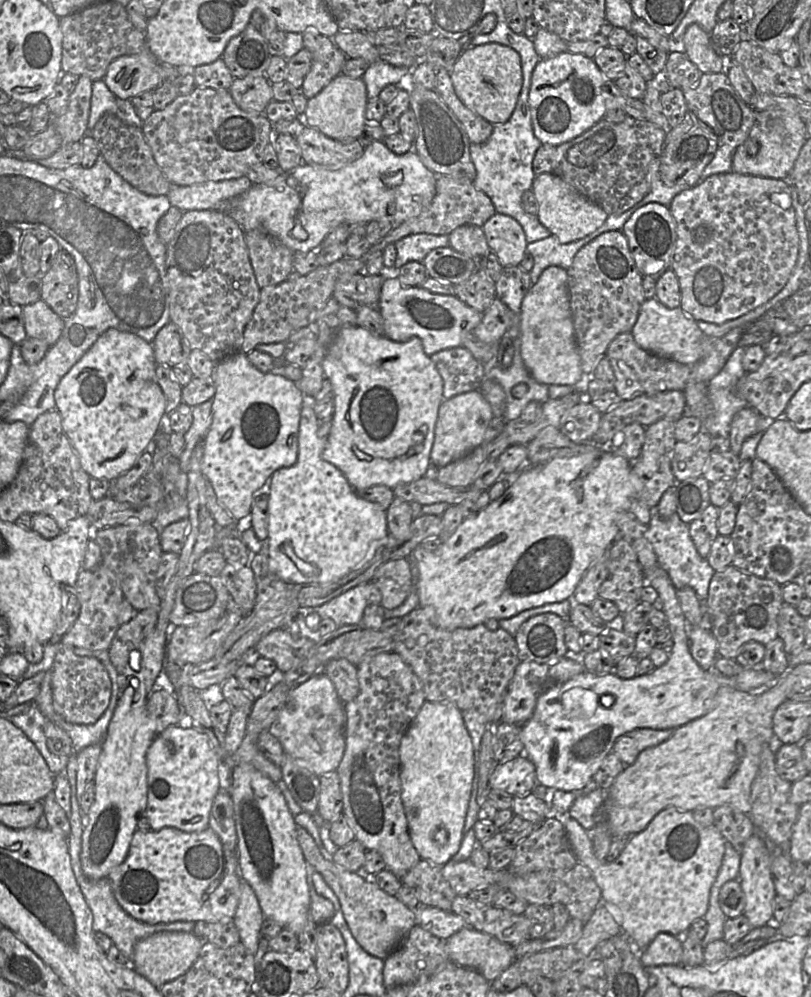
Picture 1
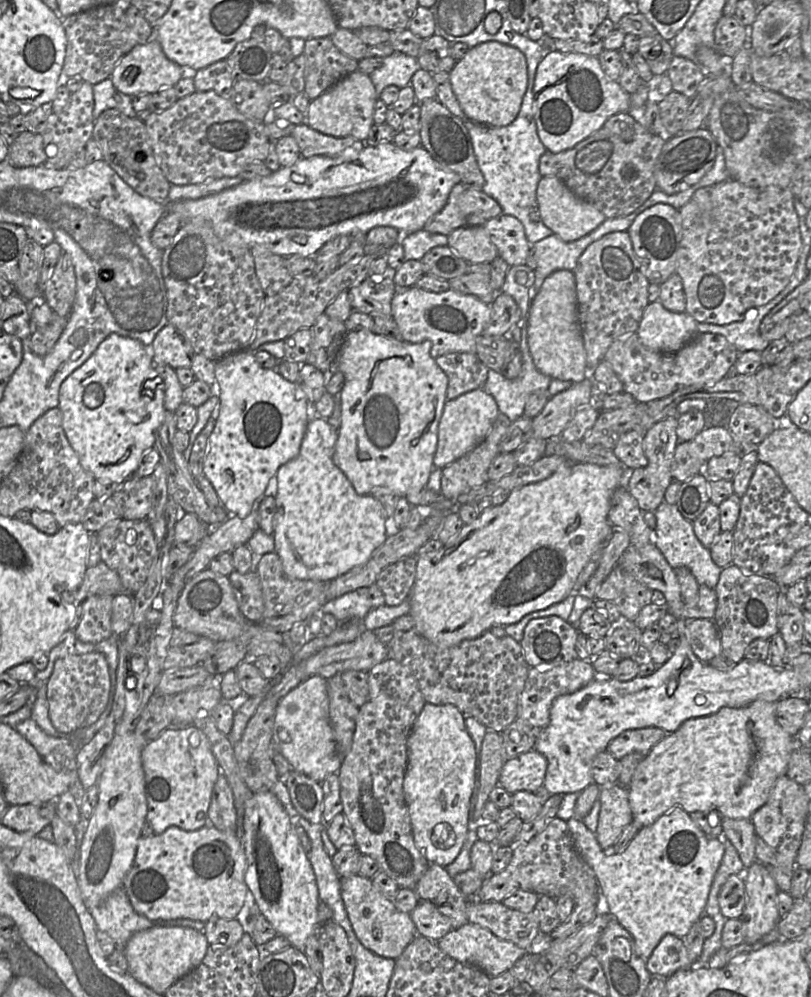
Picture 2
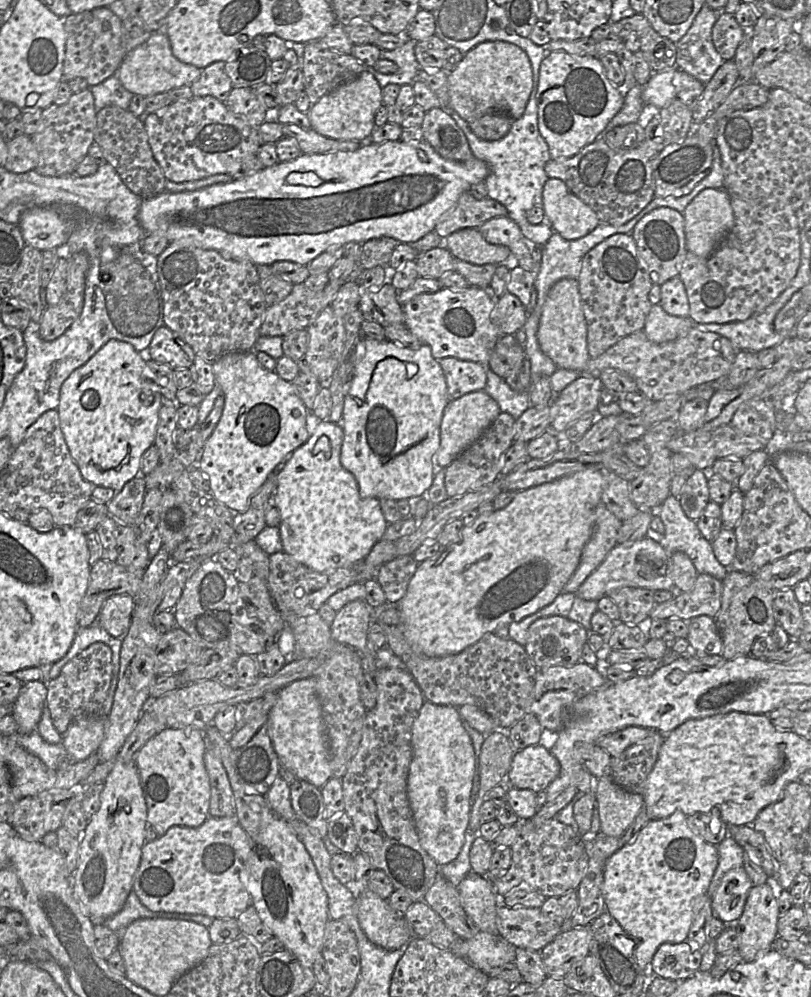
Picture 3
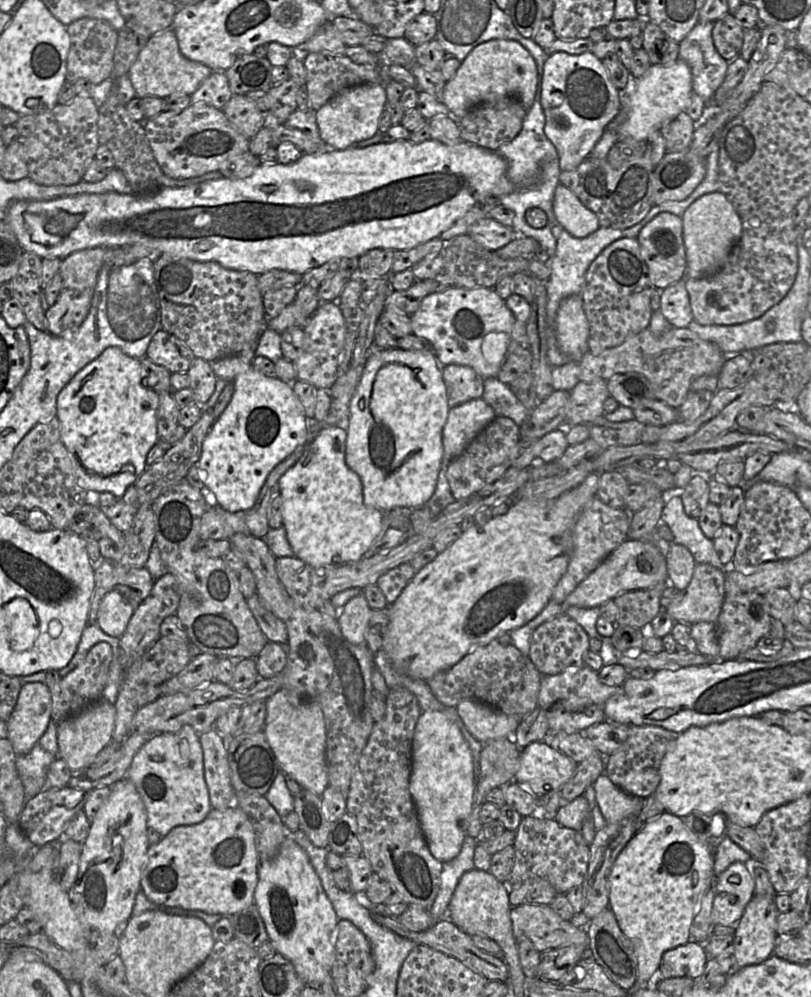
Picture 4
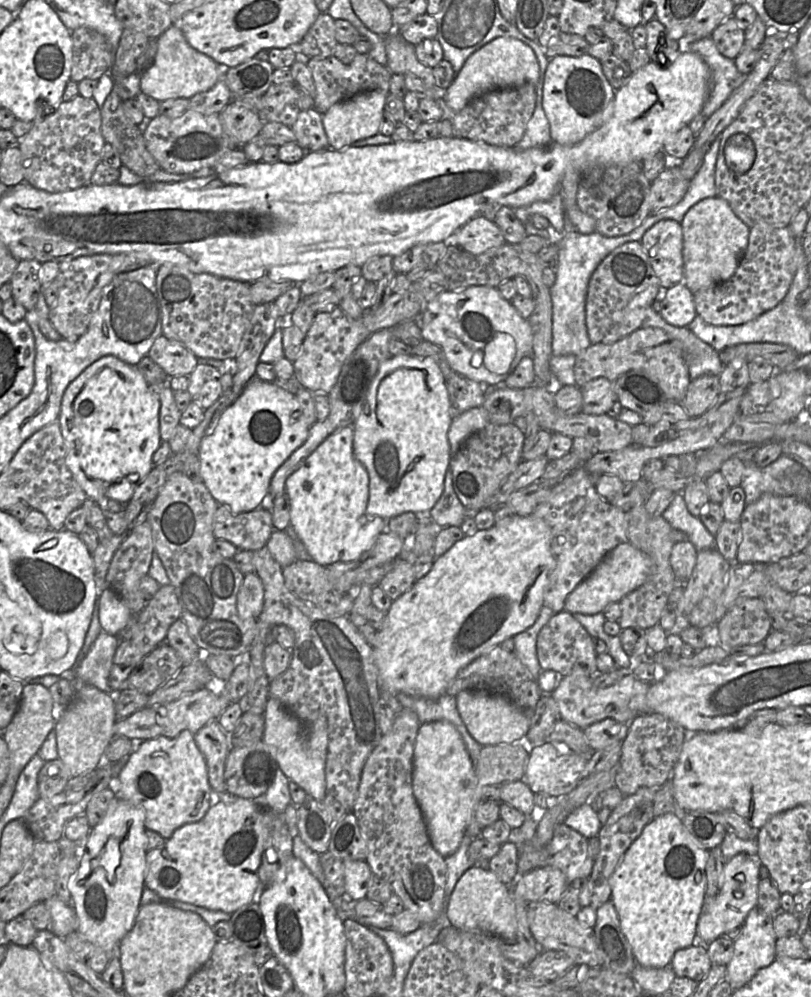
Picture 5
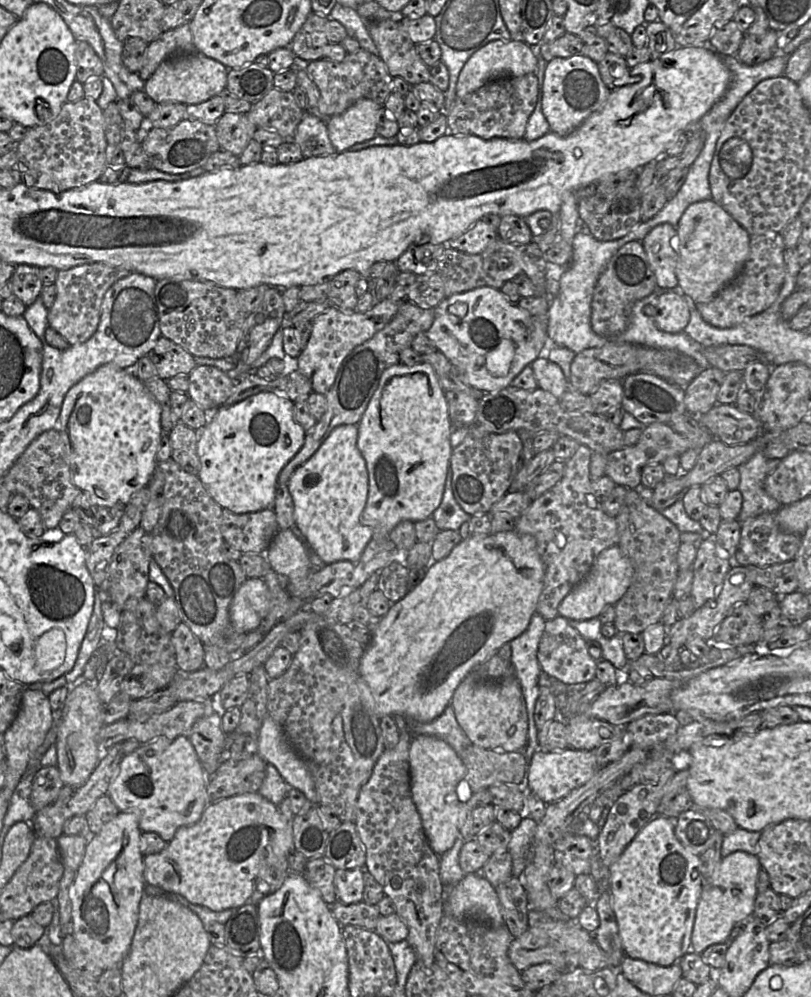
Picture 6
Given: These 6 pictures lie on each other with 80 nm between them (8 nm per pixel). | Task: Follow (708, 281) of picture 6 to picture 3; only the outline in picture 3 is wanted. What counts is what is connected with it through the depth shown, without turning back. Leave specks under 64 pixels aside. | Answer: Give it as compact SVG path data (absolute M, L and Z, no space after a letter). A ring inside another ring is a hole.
M704 189L688 204L682 214L685 221L686 249L702 258L715 252L735 223L731 197L724 189Z

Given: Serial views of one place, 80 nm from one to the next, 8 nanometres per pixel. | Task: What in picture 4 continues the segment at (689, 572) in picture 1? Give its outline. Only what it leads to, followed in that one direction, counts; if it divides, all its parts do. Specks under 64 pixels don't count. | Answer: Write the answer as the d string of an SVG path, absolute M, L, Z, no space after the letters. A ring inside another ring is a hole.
M678 492L665 494L667 498L660 520L673 534L671 543L685 546L696 563L707 563L726 573L728 567L720 561L712 539L704 535L696 518L685 513L681 495Z

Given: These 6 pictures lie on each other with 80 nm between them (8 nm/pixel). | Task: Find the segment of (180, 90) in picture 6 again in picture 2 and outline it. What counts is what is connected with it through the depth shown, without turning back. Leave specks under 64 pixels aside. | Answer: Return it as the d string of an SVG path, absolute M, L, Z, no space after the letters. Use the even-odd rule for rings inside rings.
M153 37L144 44L136 45L116 64L110 79L115 88L123 94L137 96L154 94L166 87L174 86L187 71L164 54L160 43Z

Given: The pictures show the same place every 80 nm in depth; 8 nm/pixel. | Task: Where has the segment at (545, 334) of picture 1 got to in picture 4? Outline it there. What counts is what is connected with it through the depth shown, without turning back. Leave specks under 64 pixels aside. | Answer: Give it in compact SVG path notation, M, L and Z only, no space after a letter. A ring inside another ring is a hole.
M574 294L561 300L556 318L556 339L560 351L579 362L589 351L589 322L583 309L582 295Z

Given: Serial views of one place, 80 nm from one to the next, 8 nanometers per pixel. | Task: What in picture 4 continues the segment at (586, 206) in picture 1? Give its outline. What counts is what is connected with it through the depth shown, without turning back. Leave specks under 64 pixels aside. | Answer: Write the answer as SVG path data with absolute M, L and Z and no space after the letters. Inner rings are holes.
M561 183L554 192L553 211L563 229L576 238L587 237L600 227L597 215Z

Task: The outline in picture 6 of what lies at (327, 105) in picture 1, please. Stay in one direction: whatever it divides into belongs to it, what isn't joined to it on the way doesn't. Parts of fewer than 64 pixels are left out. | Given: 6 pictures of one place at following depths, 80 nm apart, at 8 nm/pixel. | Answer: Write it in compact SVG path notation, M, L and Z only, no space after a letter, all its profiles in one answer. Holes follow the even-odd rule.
M362 98L345 112L326 121L329 139L336 152L348 150L352 145L365 142L377 135L382 105Z

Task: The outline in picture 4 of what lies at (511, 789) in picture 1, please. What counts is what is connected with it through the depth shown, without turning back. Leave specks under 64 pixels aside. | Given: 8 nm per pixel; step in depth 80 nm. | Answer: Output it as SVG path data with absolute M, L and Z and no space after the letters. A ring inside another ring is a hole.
M532 742L522 749L514 782L534 795L560 790L573 775L577 763L545 742Z

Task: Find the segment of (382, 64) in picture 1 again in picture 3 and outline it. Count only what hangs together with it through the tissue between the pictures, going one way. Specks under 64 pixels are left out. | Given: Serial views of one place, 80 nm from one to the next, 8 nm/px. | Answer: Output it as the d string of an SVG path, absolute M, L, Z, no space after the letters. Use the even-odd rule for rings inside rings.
M409 39L402 46L394 50L381 51L380 59L393 61L398 67L397 72L394 74L374 72L374 76L382 89L390 83L400 86L405 84L411 85L417 79L421 66L414 52L416 43Z

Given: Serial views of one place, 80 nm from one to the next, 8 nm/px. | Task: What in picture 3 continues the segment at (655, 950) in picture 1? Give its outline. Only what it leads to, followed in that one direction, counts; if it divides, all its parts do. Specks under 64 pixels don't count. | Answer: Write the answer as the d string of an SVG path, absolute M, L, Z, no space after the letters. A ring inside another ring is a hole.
M687 942L678 944L663 943L656 950L651 961L650 969L658 977L682 981L691 977L699 970L701 960L701 951L693 950Z

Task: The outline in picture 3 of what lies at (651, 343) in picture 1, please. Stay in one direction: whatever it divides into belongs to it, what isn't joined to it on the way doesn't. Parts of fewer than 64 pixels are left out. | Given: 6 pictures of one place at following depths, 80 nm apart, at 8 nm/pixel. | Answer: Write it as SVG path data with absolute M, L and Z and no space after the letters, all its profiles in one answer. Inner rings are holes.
M660 304L651 306L643 331L654 343L665 343L685 335L693 328L690 316L673 316L664 311Z

